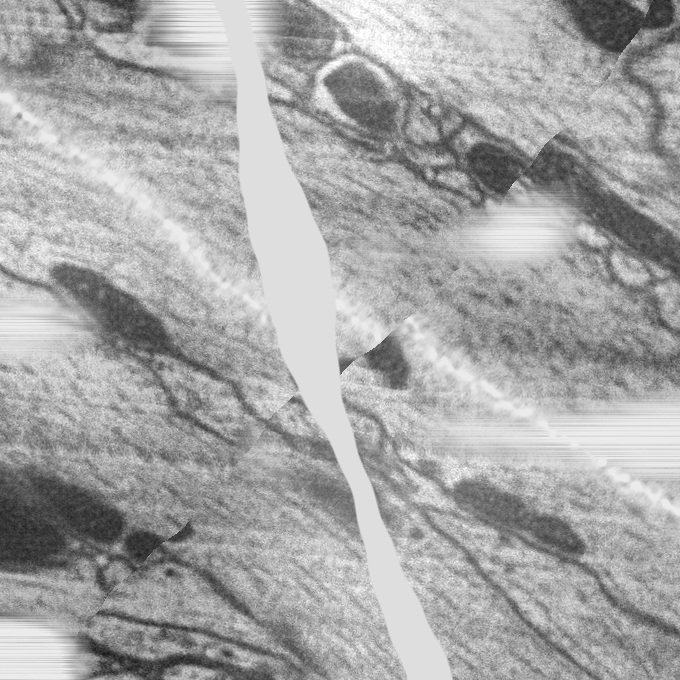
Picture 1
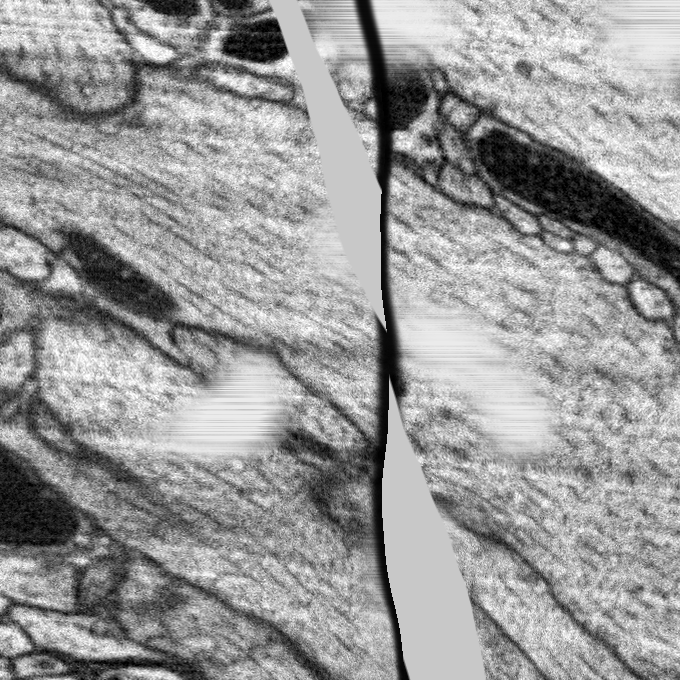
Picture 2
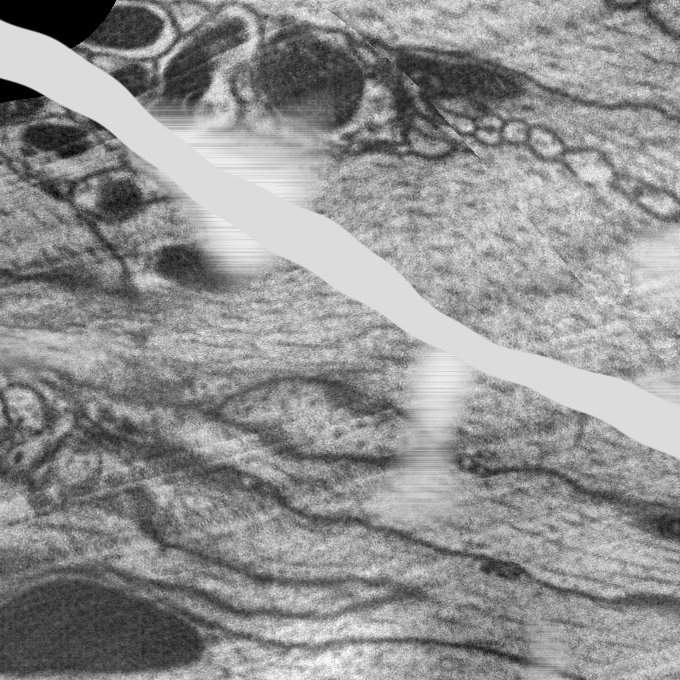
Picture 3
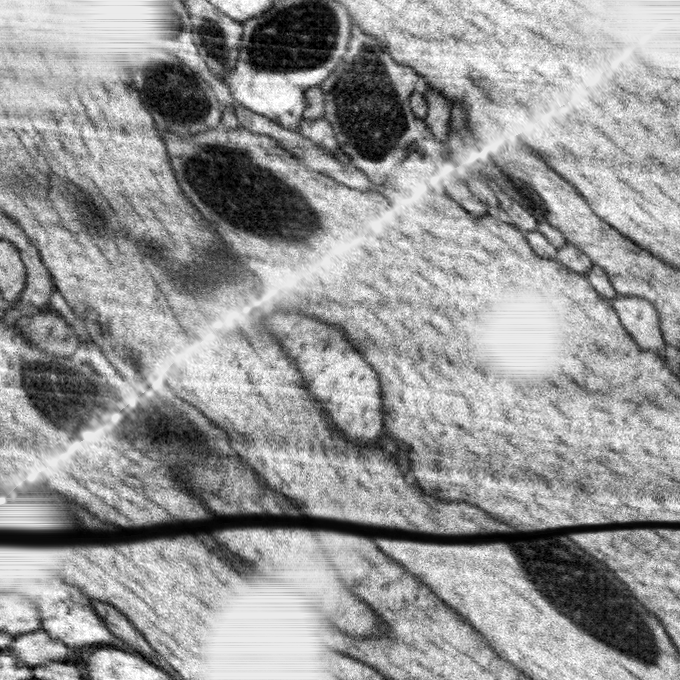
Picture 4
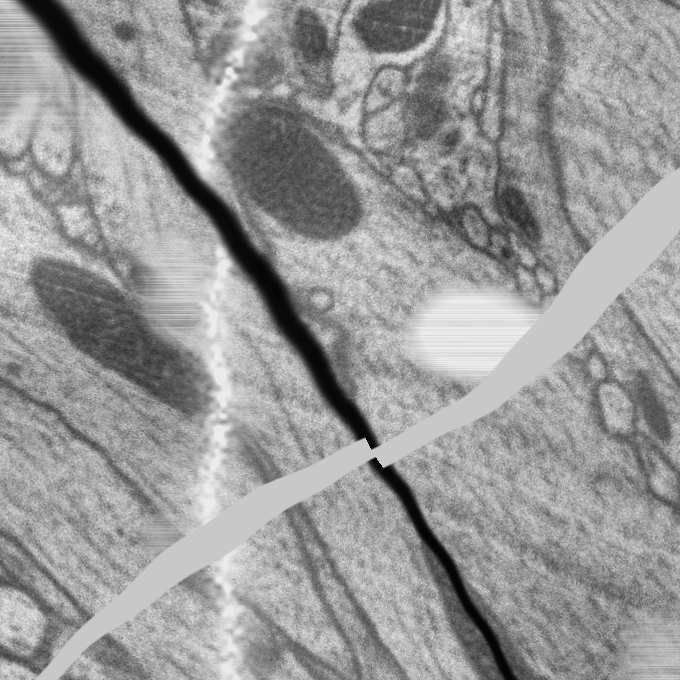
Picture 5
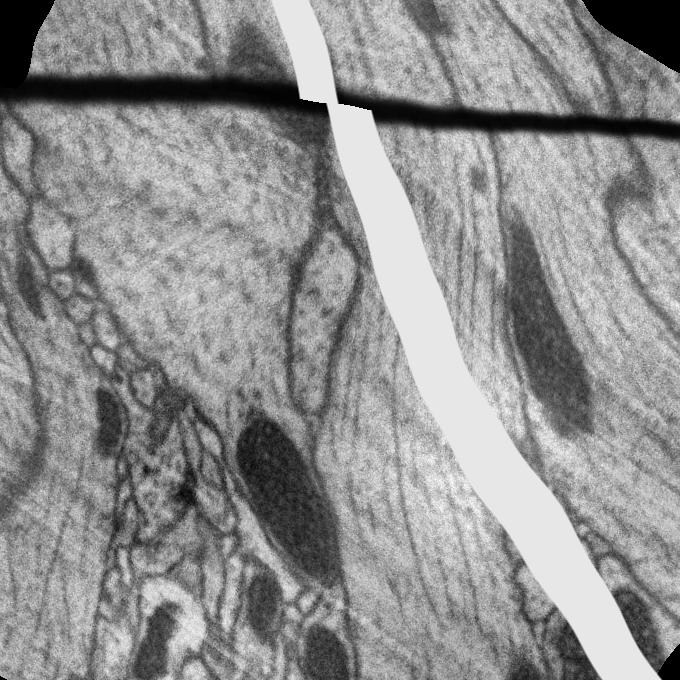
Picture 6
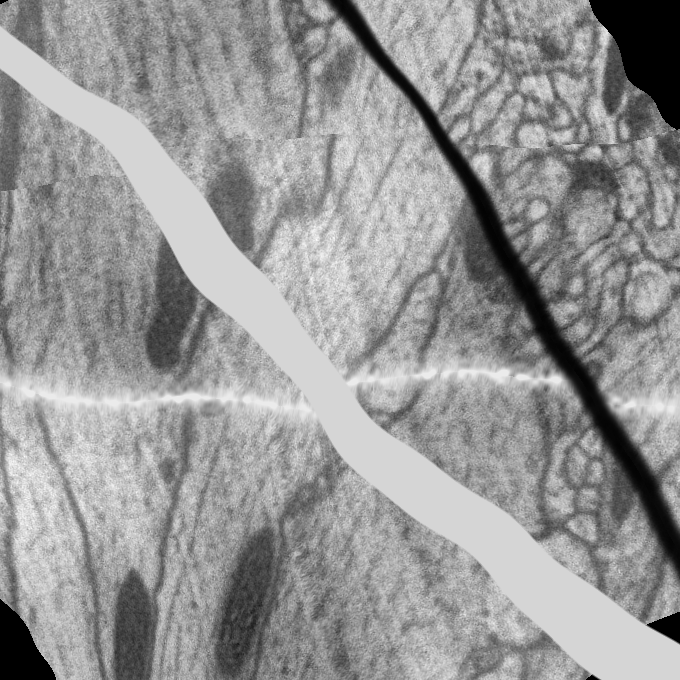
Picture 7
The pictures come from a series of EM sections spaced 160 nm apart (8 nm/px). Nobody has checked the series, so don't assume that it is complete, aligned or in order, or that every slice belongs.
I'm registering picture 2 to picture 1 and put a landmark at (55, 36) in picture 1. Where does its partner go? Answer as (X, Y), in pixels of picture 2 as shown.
(91, 30)

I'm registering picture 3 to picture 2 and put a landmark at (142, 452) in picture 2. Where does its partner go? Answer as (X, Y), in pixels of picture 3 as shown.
(208, 542)

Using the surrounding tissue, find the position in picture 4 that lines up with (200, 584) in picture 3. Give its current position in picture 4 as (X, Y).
(128, 492)

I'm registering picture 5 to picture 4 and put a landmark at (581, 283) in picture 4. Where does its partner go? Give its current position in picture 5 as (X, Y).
(573, 357)

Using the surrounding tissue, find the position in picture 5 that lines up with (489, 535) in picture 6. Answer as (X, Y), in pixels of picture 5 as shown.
(124, 202)

